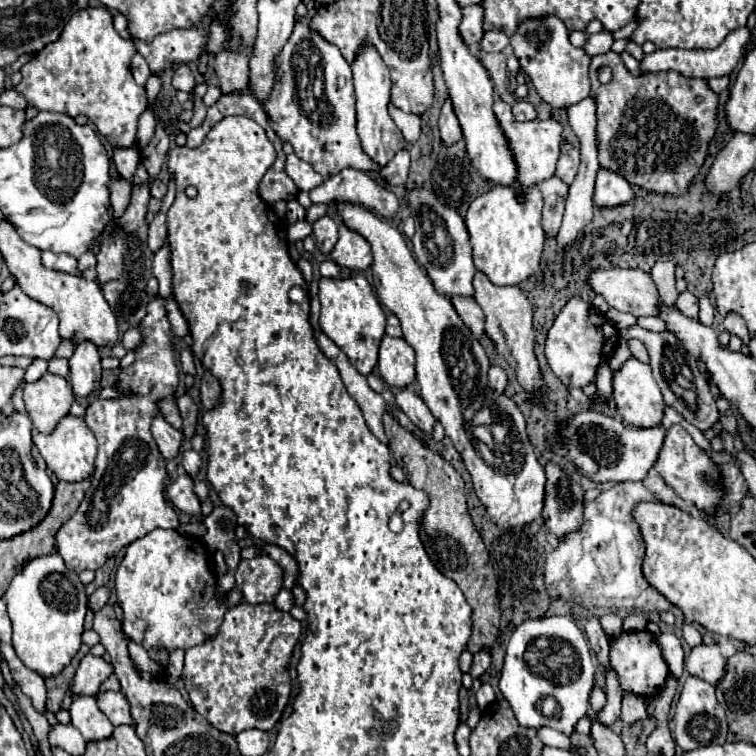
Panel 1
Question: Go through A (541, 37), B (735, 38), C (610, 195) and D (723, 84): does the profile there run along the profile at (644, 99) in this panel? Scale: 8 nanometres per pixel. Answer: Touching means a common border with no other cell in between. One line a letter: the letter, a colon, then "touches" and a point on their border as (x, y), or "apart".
A: touches (589, 77)
B: touches (676, 71)
C: touches (618, 174)
D: touches (711, 88)

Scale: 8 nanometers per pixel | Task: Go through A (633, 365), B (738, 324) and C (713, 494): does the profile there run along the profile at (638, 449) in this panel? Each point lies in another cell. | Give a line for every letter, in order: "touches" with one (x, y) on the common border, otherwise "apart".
A: touches (635, 425)
B: apart
C: touches (660, 448)

